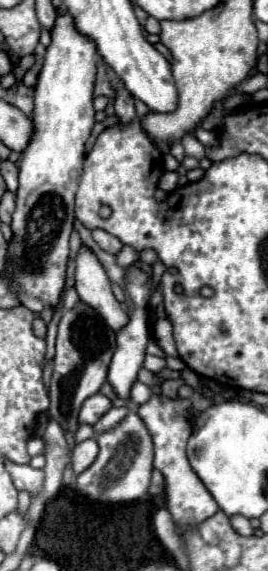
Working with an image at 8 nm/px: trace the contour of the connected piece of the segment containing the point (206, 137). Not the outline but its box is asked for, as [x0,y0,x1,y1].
[193,128,217,148]

